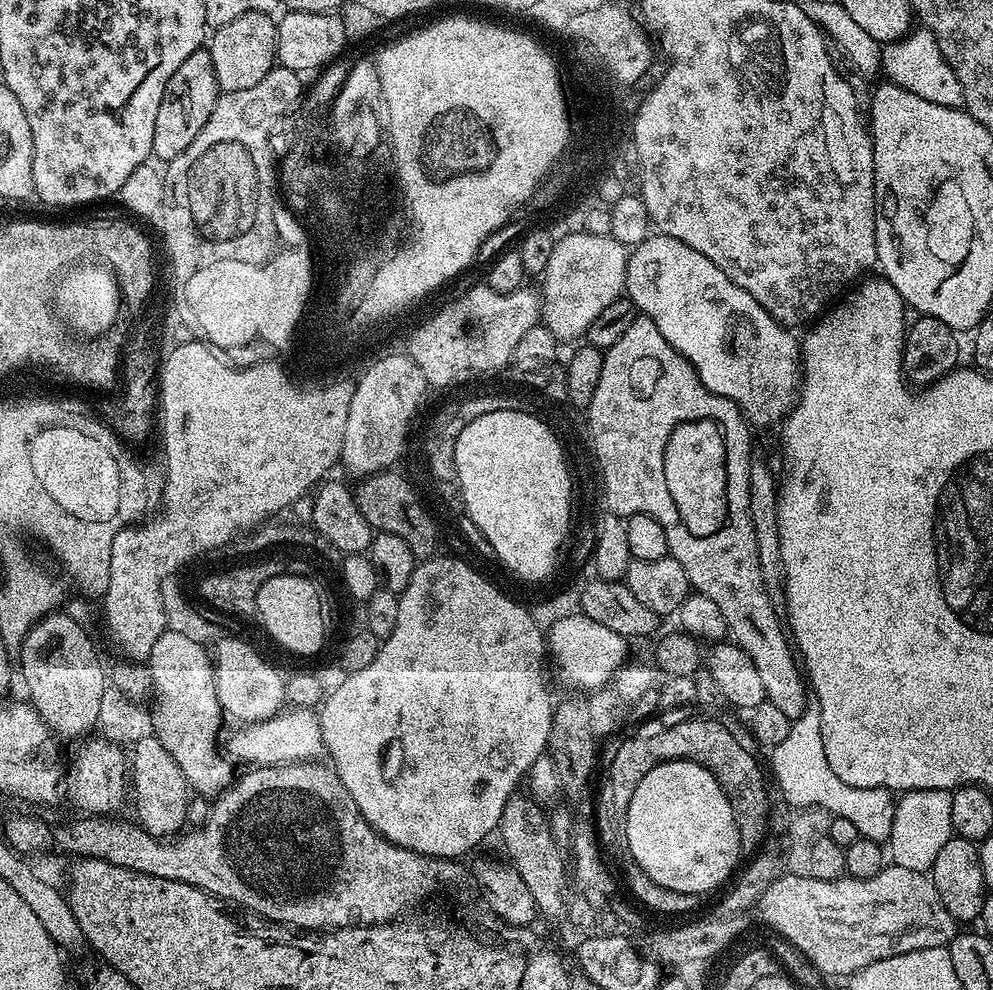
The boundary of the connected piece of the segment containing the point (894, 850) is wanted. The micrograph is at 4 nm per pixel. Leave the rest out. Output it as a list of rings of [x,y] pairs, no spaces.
[[[946,788],[914,790],[903,793],[896,800],[894,826],[886,841],[892,864],[923,873],[927,873],[934,866],[934,858],[938,858],[938,850],[942,850],[942,846],[946,846],[946,842],[954,835],[950,822],[951,801],[952,792]]]

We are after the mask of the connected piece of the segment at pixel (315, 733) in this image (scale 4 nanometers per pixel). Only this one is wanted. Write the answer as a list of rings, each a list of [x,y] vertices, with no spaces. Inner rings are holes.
[[[292,706],[274,718],[237,728],[240,729],[228,740],[228,748],[226,744],[226,752],[233,761],[241,760],[244,766],[316,762],[325,755],[320,717],[311,708]]]

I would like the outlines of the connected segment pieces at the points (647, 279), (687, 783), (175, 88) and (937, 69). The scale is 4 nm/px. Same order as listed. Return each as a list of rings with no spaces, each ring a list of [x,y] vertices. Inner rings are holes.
[[[650,234],[642,243],[637,244],[628,253],[624,287],[637,313],[650,318],[654,322],[654,326],[658,326],[658,330],[662,330],[662,338],[666,338],[666,342],[670,342],[670,346],[674,346],[674,350],[678,354],[682,354],[682,358],[686,358],[691,362],[692,369],[696,371],[698,378],[702,382],[702,386],[722,398],[733,400],[739,406],[741,412],[743,412],[744,418],[748,421],[749,425],[756,427],[757,424],[760,428],[768,428],[771,424],[776,426],[791,412],[792,405],[796,403],[798,389],[802,383],[802,361],[800,358],[800,344],[797,337],[795,340],[788,333],[791,331],[785,325],[778,323],[753,296],[746,294],[746,290],[742,290],[742,286],[738,286],[729,276],[722,274],[722,270],[718,266],[714,266],[714,262],[710,262],[710,258],[706,258],[706,254],[698,254],[698,250],[690,250],[690,246],[686,246],[686,242],[678,242],[678,238]]]
[[[689,760],[662,762],[654,766],[654,770],[650,770],[642,782],[638,782],[634,798],[630,798],[630,810],[626,814],[626,838],[628,853],[652,879],[652,883],[685,897],[696,896],[699,892],[712,892],[719,884],[727,885],[728,875],[733,871],[732,876],[737,871],[736,863],[742,859],[734,810],[730,810],[730,802],[726,802],[726,794],[722,794],[718,778],[714,778],[706,766],[698,766],[698,762]]]
[[[200,47],[174,74],[170,74],[170,82],[166,82],[166,90],[162,94],[162,106],[158,106],[158,119],[154,121],[154,142],[152,156],[167,162],[178,158],[198,138],[198,130],[206,126],[206,118],[216,105],[216,99],[221,96],[221,90],[214,74],[214,62],[207,47]]]
[[[912,30],[901,40],[883,45],[880,54],[880,67],[883,75],[891,83],[910,90],[910,94],[918,94],[918,98],[926,98],[926,102],[938,102],[938,106],[964,108],[962,82],[958,82],[958,74],[950,70],[942,50],[938,50],[938,42],[934,34],[926,30]]]

